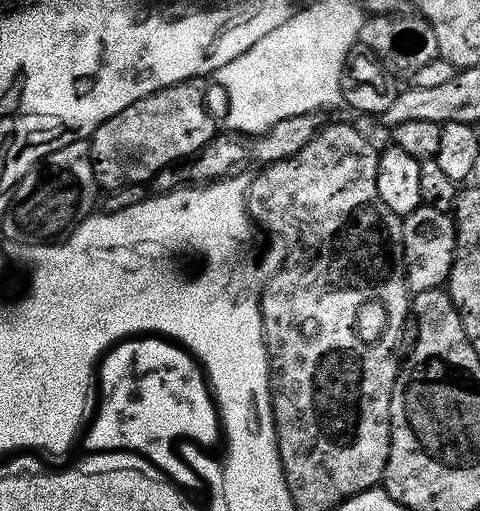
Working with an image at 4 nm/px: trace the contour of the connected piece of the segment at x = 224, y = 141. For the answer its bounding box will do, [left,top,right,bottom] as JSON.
[150,111,325,193]

